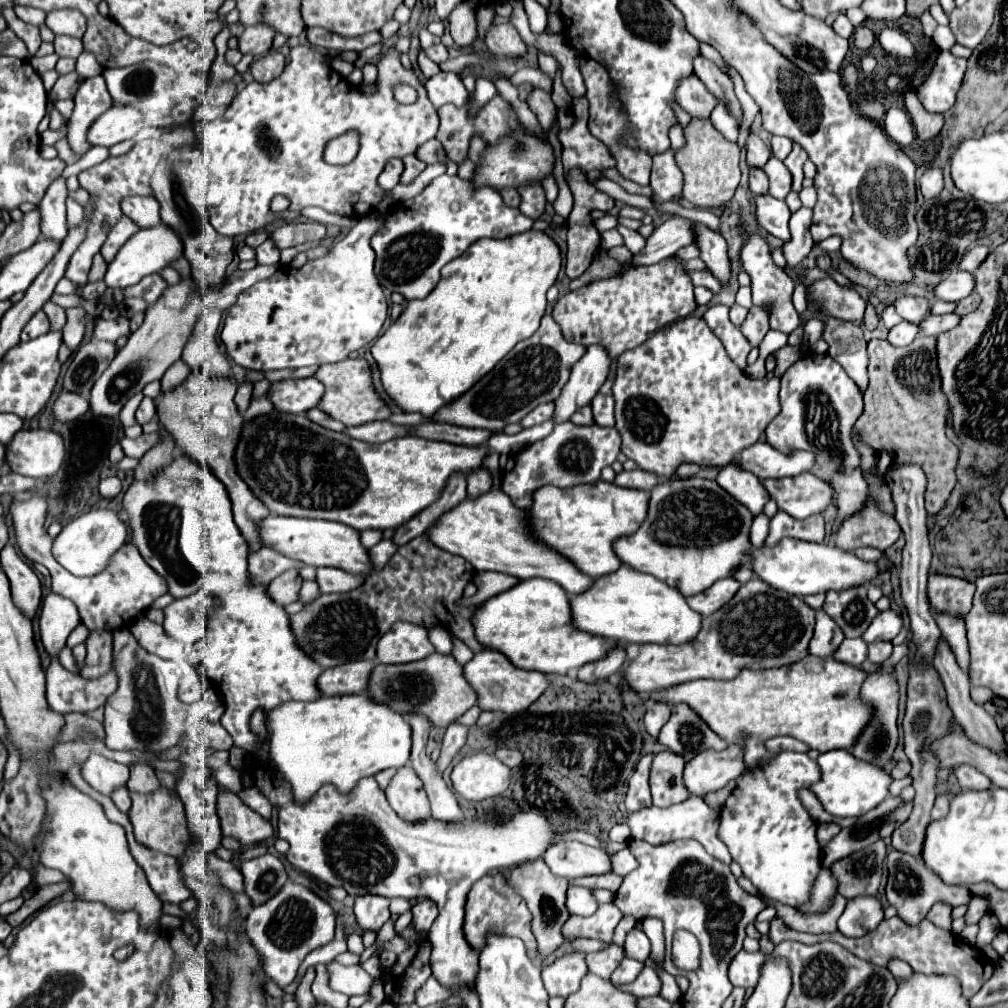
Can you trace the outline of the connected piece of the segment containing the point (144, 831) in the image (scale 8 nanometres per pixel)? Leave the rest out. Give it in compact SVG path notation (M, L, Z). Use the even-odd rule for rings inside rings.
M160 788L158 792L148 794L148 796L134 794L128 818L130 818L132 826L134 826L134 836L136 836L138 844L142 844L142 846L146 846L150 850L174 856L174 858L184 856L184 852L188 848L188 842L192 838L190 838L188 826L186 826L184 806L182 806L182 802L180 802L178 796L174 796L166 788Z

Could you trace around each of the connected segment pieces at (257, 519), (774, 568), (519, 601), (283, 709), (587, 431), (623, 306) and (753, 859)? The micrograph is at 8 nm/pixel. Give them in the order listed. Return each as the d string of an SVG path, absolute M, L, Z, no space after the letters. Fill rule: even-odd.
M192 372L184 384L174 388L172 392L160 394L160 420L162 424L172 432L176 446L182 452L188 452L192 458L196 458L200 464L208 464L216 478L226 486L230 500L232 500L232 512L234 522L240 528L242 536L246 538L252 552L258 552L262 548L262 538L258 532L258 524L270 516L270 510L264 506L264 502L256 500L250 486L240 478L236 470L236 442L242 434L242 416L238 416L236 404L234 404L234 392L236 392L236 380L208 380L208 376L200 372Z
M782 540L776 548L754 548L752 550L752 570L758 578L768 582L776 590L784 590L794 596L818 594L828 590L848 590L856 586L868 586L870 580L880 576L880 568L876 562L868 562L858 558L852 552L844 552L832 544L814 544L802 540Z
M522 580L514 588L488 598L476 612L476 638L488 648L504 652L518 668L542 674L568 674L568 670L602 660L616 646L616 642L574 626L570 598L552 580Z
M366 694L330 696L314 702L282 704L270 712L270 754L276 768L292 784L296 800L306 802L326 782L350 792L364 776L410 762L412 728L402 714Z
M560 422L550 436L530 444L528 448L512 454L502 472L502 492L506 492L518 508L532 506L532 494L546 485L570 488L576 484L592 484L600 478L604 466L612 466L620 452L620 434L616 428L576 426L574 422Z
M676 258L662 260L654 266L638 266L610 280L596 280L576 292L562 296L554 304L554 320L560 324L564 338L574 344L604 344L612 358L640 346L656 330L686 318L694 312L694 286L690 276Z
M778 752L770 760L760 760L754 768L748 768L742 776L736 778L736 788L728 796L724 810L720 812L718 838L728 846L732 860L742 868L742 874L766 896L788 906L802 904L808 900L808 888L820 870L820 844L816 840L816 822L804 808L798 792L820 780L820 766L808 754L800 752Z

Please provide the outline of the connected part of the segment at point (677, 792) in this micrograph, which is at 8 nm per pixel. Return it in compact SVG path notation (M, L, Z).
M672 750L658 752L650 770L650 791L653 805L668 808L672 804L684 802L690 792L684 786L684 758L676 756Z

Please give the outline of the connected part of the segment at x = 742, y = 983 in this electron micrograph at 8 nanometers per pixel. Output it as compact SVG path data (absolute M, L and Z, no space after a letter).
M740 950L730 964L730 982L738 988L754 988L760 976L760 964L764 964L766 956L760 952L744 952Z

